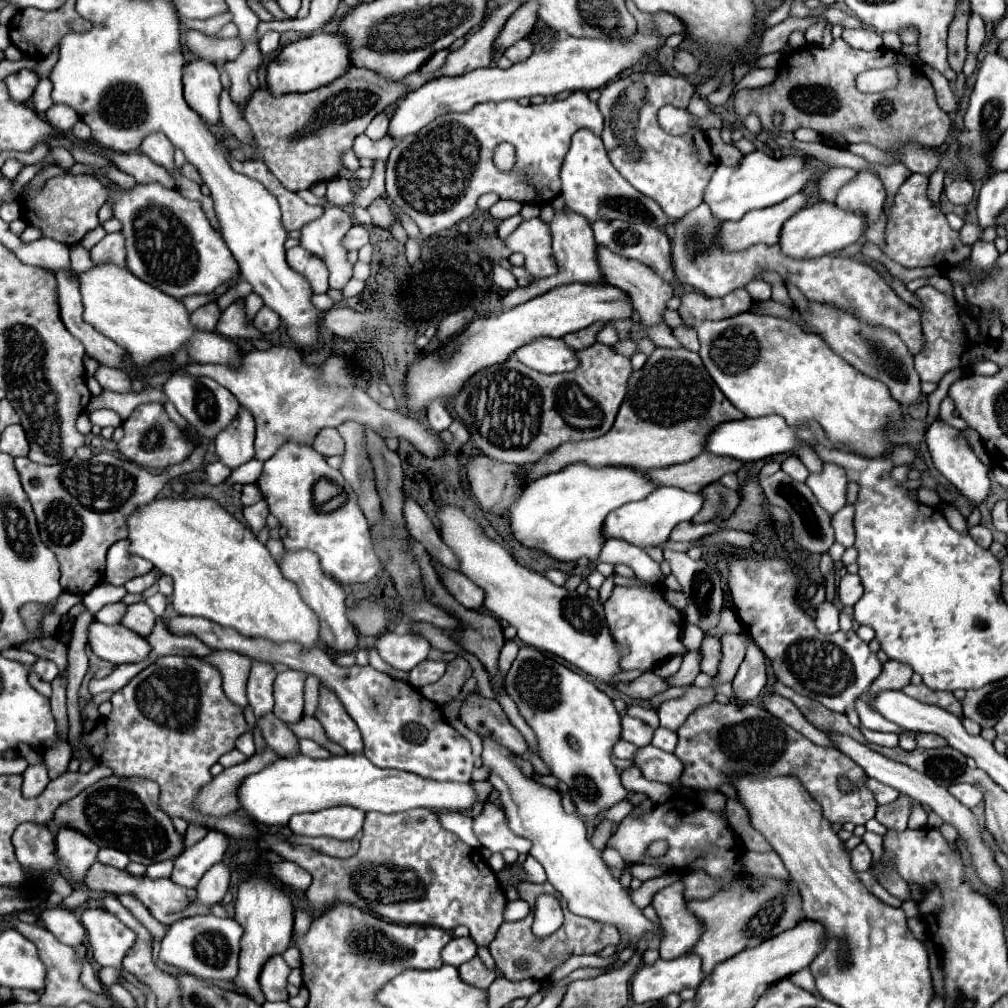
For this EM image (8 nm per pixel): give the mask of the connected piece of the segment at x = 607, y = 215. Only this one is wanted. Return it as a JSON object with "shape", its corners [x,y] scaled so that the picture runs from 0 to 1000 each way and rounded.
{"shape":[[[572,129],[568,133],[566,147],[559,159],[557,165],[557,194],[561,196],[561,202],[580,214],[582,218],[626,218],[632,222],[650,222],[650,226],[660,226],[662,222],[670,222],[670,218],[664,218],[664,214],[656,208],[656,204],[634,192],[604,161],[600,145],[594,135],[588,131]]]}

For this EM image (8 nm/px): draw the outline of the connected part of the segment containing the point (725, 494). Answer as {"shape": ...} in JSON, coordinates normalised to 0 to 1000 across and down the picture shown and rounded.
{"shape":[[[715,478],[703,480],[695,488],[697,488],[697,508],[693,508],[693,512],[689,512],[688,518],[707,516],[709,510],[711,510],[711,506],[719,508],[719,512],[721,512],[733,500],[733,490],[729,486],[717,484]]]}

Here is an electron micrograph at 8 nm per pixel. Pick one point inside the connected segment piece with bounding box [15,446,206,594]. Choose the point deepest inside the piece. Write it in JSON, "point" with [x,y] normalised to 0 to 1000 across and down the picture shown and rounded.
{"point":[78,518]}

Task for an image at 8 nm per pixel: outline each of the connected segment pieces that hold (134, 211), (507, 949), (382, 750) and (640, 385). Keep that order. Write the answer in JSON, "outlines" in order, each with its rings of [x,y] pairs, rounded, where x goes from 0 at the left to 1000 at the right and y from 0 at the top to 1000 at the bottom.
{"outlines":[[[[90,173],[90,175],[94,175],[106,188],[108,188],[108,196],[106,196],[106,200],[110,202],[110,208],[112,208],[112,214],[120,220],[120,232],[124,234],[124,246],[126,246],[126,266],[138,276],[138,278],[142,278],[142,280],[146,280],[146,282],[152,282],[154,286],[158,286],[160,290],[164,290],[164,292],[168,292],[168,294],[172,294],[172,296],[182,296],[182,294],[188,294],[188,292],[205,292],[205,288],[213,288],[215,286],[215,282],[229,282],[229,284],[233,284],[235,282],[235,278],[237,278],[237,264],[235,264],[235,260],[233,260],[233,256],[231,256],[231,252],[227,250],[227,246],[223,244],[223,240],[221,240],[221,236],[211,228],[211,224],[207,222],[207,218],[205,218],[205,214],[203,214],[203,210],[201,210],[201,206],[199,206],[199,200],[191,200],[191,198],[186,198],[186,196],[182,196],[176,188],[168,188],[168,187],[162,187],[160,183],[134,183],[132,187],[128,187],[128,188],[124,188],[124,187],[120,187],[118,183],[114,183],[114,181],[110,181],[108,177],[104,177],[104,175],[96,175],[96,173]]],[[[561,897],[561,915],[547,929],[541,929],[541,931],[531,929],[527,925],[527,907],[525,907],[523,911],[513,913],[513,915],[499,915],[495,925],[493,925],[493,929],[491,929],[491,933],[485,937],[485,944],[491,950],[493,960],[499,964],[499,968],[503,972],[507,972],[507,974],[515,974],[515,972],[539,974],[564,948],[570,948],[570,946],[592,946],[602,937],[612,937],[612,935],[614,935],[614,925],[612,925],[610,919],[594,917],[594,915],[582,913],[582,911],[574,911],[568,905],[564,905],[563,897]]],[[[172,611],[160,613],[170,629],[191,629],[207,643],[213,645],[233,645],[251,655],[259,657],[281,657],[291,665],[301,665],[311,669],[322,679],[332,690],[342,698],[344,708],[352,714],[360,728],[362,750],[376,762],[392,762],[402,764],[420,772],[436,774],[436,776],[465,776],[469,766],[469,748],[465,736],[455,730],[455,726],[443,718],[434,698],[426,696],[418,690],[414,683],[400,675],[392,675],[368,661],[348,661],[340,663],[330,657],[330,653],[320,643],[311,643],[307,647],[299,647],[297,639],[267,639],[267,635],[251,635],[237,631],[229,623],[217,623],[217,619],[205,613],[193,611]]],[[[650,345],[640,363],[626,371],[624,387],[608,425],[590,437],[563,438],[557,440],[557,444],[549,444],[521,466],[521,474],[529,478],[539,470],[555,468],[568,458],[580,458],[588,464],[618,462],[630,464],[632,468],[676,460],[697,448],[699,435],[711,421],[733,415],[739,413],[705,377],[693,351],[680,345]]]]}

